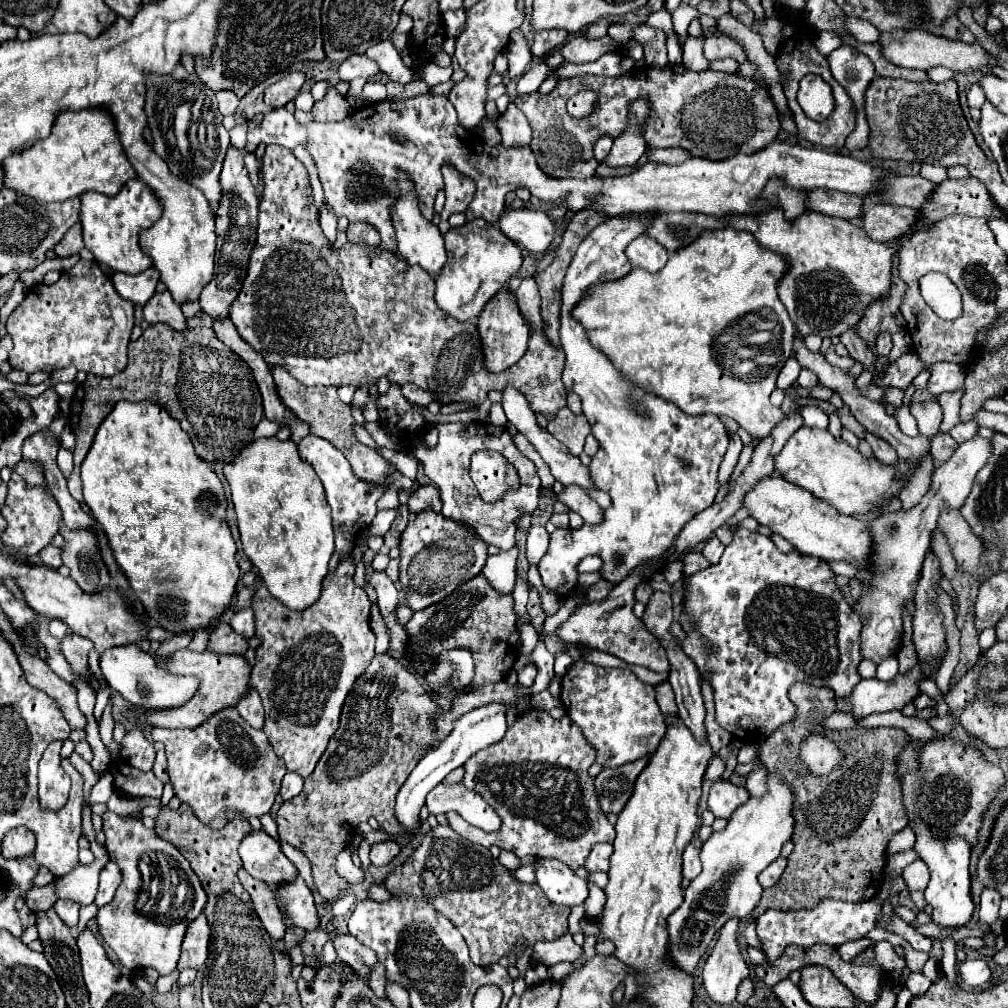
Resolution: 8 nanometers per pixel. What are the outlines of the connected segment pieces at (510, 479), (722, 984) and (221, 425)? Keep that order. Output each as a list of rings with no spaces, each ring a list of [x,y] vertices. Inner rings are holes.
[[[477,451],[471,457],[471,479],[485,503],[499,501],[507,491],[519,489],[519,475],[497,451]]]
[[[729,919],[719,933],[717,945],[703,967],[703,985],[709,997],[717,1003],[731,1003],[737,997],[737,987],[749,977],[747,961],[741,955],[739,943],[739,919]]]
[[[157,323],[157,325],[149,325],[149,329],[143,331],[143,335],[129,343],[129,363],[123,371],[123,379],[121,373],[113,375],[113,377],[95,377],[95,375],[87,375],[84,371],[79,371],[76,380],[81,384],[79,389],[73,395],[71,401],[71,429],[75,433],[77,445],[75,445],[75,467],[73,473],[69,477],[69,493],[81,501],[81,477],[79,477],[79,469],[81,463],[93,443],[93,437],[101,425],[101,421],[111,413],[111,409],[115,407],[117,401],[125,399],[125,401],[143,401],[145,397],[163,405],[171,417],[175,417],[181,427],[187,431],[187,435],[191,437],[193,445],[195,445],[195,453],[205,459],[205,461],[221,461],[221,463],[229,463],[247,443],[253,441],[253,431],[257,427],[257,423],[263,417],[263,403],[261,403],[261,393],[257,383],[253,381],[251,369],[245,365],[245,361],[233,353],[227,345],[223,345],[213,329],[207,327],[195,327],[195,329],[187,329],[187,331],[173,331],[169,325]]]

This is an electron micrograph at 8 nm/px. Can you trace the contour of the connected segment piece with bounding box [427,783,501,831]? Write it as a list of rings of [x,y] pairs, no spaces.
[[[439,783],[427,795],[427,809],[431,815],[457,811],[467,823],[471,823],[483,831],[497,831],[501,825],[501,819],[483,801],[483,797],[475,795],[475,791],[467,791],[461,783],[459,785]]]

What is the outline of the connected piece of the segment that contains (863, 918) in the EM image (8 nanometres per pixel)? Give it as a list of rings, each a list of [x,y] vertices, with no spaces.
[[[877,897],[861,903],[847,903],[839,899],[827,899],[821,901],[815,909],[803,909],[803,911],[777,911],[769,909],[761,917],[757,917],[757,937],[761,941],[761,947],[765,955],[775,961],[783,949],[791,943],[795,945],[815,945],[815,943],[827,943],[833,947],[839,947],[847,941],[865,937],[873,927],[875,919],[881,913],[881,903]]]

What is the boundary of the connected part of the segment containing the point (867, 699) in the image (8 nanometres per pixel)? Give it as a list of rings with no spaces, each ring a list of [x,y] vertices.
[[[915,667],[909,675],[897,675],[891,681],[861,679],[849,695],[851,713],[855,717],[869,717],[881,711],[903,709],[909,701],[915,699],[917,687],[915,681],[921,681],[919,667]]]

